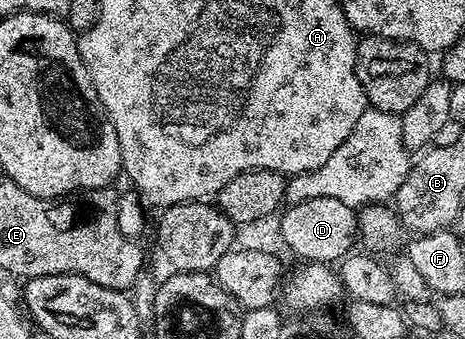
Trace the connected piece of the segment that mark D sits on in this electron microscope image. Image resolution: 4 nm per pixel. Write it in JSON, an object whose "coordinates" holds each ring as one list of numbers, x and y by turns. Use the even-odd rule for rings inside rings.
{"coordinates":[[311,197,311,201,286,206,280,219,282,241,305,263,336,264,354,250,359,239,357,211,343,201,335,201,335,197]]}

